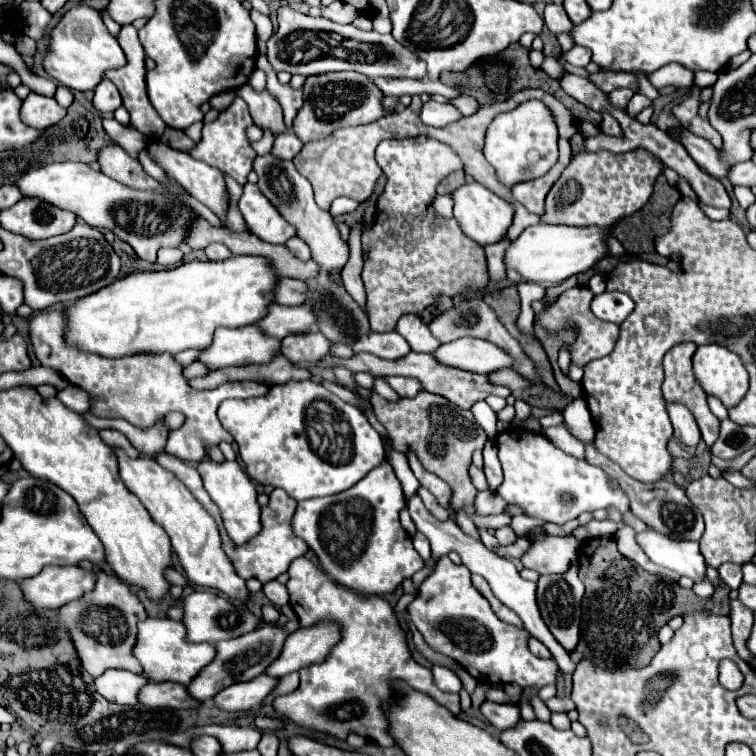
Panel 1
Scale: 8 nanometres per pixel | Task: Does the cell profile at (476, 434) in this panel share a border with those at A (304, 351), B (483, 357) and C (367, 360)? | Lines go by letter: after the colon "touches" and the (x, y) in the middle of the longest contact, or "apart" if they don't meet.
A: apart
B: apart
C: touches (447, 399)

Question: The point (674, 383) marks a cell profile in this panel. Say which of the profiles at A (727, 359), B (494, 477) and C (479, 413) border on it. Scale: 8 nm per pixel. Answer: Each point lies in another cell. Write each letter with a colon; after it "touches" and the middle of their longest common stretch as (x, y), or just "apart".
A: touches (694, 375)
B: apart
C: apart

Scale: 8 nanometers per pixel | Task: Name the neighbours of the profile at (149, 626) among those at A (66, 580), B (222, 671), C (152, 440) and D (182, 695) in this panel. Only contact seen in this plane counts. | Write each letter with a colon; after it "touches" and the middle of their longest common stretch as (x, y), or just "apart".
A: apart
B: touches (205, 666)
C: apart
D: touches (169, 681)

